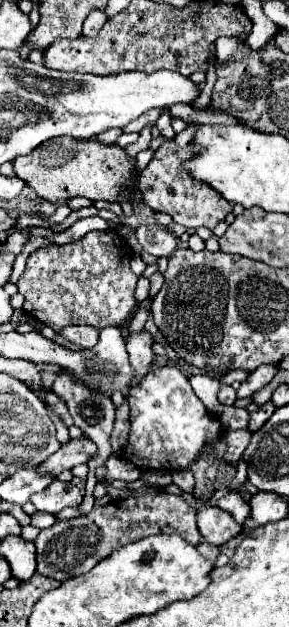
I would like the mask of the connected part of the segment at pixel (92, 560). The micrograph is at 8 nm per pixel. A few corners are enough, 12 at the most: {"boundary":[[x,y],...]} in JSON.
{"boundary":[[181,496],[118,498],[56,521],[34,541],[36,571],[88,573],[118,547],[184,537],[212,563]]}

